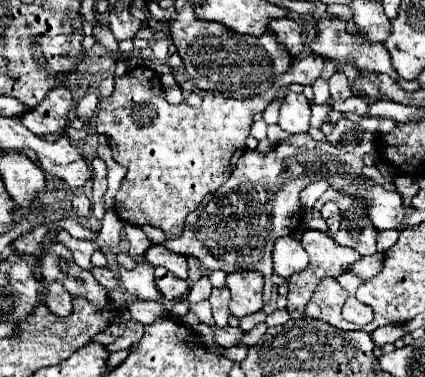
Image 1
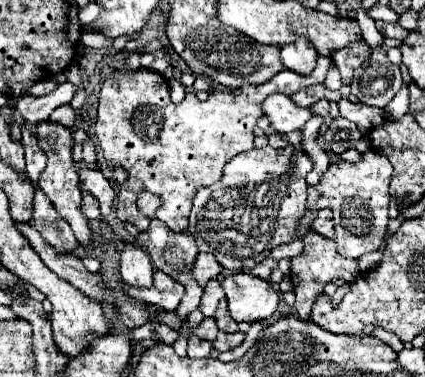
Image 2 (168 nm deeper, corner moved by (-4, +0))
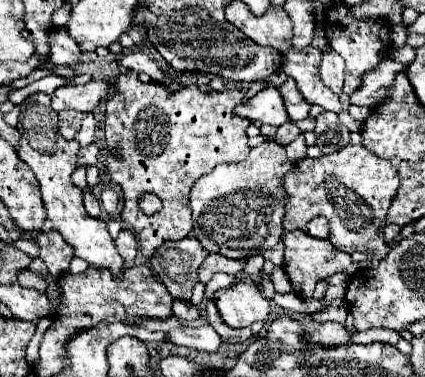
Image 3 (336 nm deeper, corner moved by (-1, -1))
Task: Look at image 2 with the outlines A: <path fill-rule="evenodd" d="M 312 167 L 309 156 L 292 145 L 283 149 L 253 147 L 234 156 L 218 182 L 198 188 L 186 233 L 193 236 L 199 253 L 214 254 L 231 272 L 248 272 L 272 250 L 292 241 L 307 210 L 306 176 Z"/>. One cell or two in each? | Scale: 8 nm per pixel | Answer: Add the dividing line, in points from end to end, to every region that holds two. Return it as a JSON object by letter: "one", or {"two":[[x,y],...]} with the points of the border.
{"A":"one"}

